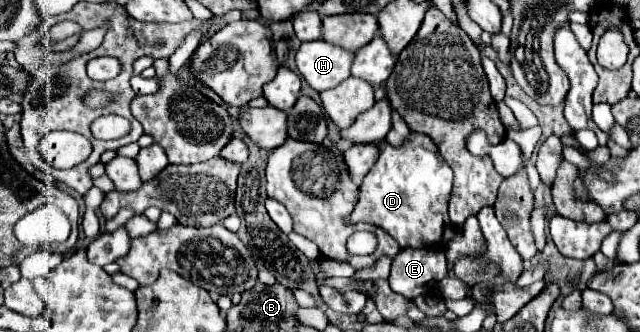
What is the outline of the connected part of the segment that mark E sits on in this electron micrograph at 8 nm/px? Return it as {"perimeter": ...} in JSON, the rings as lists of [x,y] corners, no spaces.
{"perimeter":[[[402,249],[390,271],[390,287],[404,295],[406,299],[416,299],[418,295],[430,291],[436,281],[448,275],[446,257],[442,249]]]}

